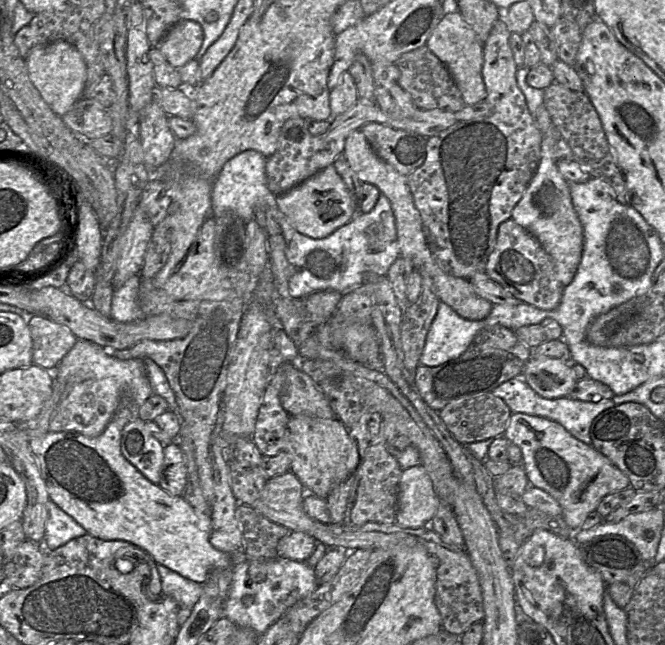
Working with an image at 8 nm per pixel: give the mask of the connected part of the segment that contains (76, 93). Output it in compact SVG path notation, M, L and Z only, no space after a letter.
M57 40L39 45L25 57L29 78L55 114L63 116L82 98L87 79L87 66L82 54L71 43Z

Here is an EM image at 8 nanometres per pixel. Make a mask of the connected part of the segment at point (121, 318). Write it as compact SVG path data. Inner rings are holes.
M133 275L114 290L109 315L112 319L122 323L140 320L141 314L137 303L139 282L139 276Z

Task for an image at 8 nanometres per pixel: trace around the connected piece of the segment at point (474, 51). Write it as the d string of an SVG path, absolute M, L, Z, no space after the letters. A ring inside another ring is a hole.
M459 11L444 14L425 46L447 67L466 105L474 105L486 99L487 91L482 77L483 43Z

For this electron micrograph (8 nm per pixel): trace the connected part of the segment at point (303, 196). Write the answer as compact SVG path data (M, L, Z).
M333 164L315 173L286 193L276 196L276 204L299 233L313 239L329 236L355 216L351 194Z

